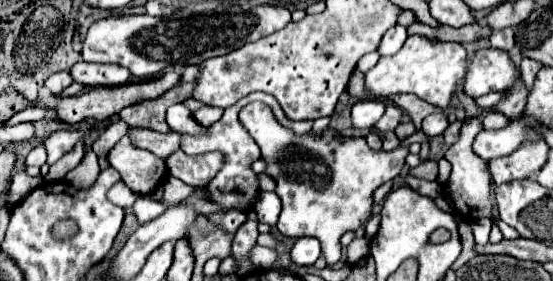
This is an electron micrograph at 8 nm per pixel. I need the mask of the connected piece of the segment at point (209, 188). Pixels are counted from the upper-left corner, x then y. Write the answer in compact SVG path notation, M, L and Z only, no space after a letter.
M252 93L252 95L246 95L246 97L240 99L236 105L228 107L228 109L224 111L222 119L216 121L216 123L208 129L208 133L206 133L204 137L182 135L182 151L184 151L186 155L200 155L200 153L208 153L208 151L222 151L222 153L226 155L224 169L216 175L216 179L212 179L212 181L210 181L208 185L204 185L204 187L196 187L196 191L190 195L190 199L200 199L200 193L202 193L204 199L208 199L208 201L220 205L222 209L240 209L240 211L252 209L252 207L256 205L256 199L258 199L258 175L252 171L252 163L254 163L256 159L260 159L260 149L258 149L256 141L246 133L246 129L244 129L244 127L240 125L240 121L238 121L238 111L240 111L244 105L252 103L252 101L264 101L264 103L272 109L276 121L278 121L280 125L284 125L286 129L294 131L296 135L306 135L306 133L312 129L312 121L290 121L290 119L282 113L282 109L280 109L280 105L278 105L278 101L276 101L274 97L270 97L270 95L266 95L266 93Z

